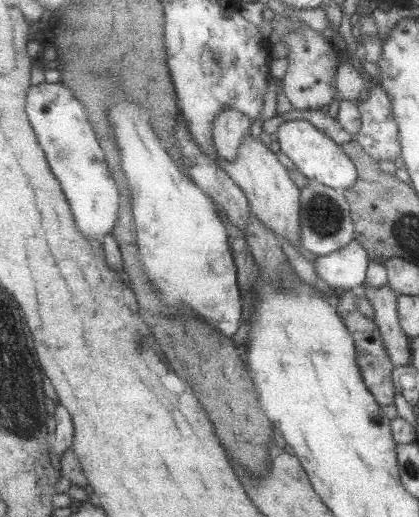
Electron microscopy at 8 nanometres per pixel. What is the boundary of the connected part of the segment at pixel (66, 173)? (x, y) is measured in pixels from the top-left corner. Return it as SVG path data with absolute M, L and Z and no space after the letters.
M43 81L29 91L27 115L44 147L50 167L54 167L54 175L62 179L62 191L66 191L66 199L70 199L70 209L74 211L74 219L78 219L78 227L82 227L82 235L86 235L86 239L104 237L116 223L120 199L114 179L106 169L104 153L94 137L93 127L86 119L85 105L64 84Z

